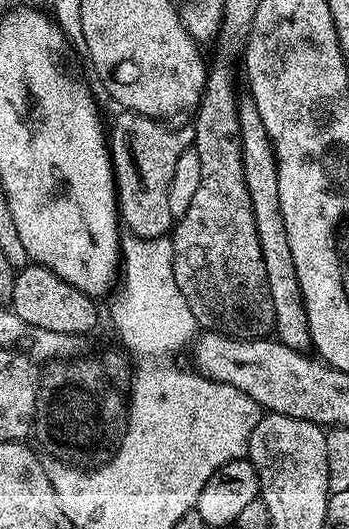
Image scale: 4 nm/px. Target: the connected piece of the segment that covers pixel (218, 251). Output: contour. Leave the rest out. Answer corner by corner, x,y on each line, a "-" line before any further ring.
225,66
208,71
205,91
197,105
193,127
193,145
199,156
199,189
191,200
187,212
176,219
171,231
173,240
173,271
175,284
183,292
183,300
191,308
198,327
214,334
226,334
230,338
264,338
273,334
275,308
271,304
271,288
267,288
267,268
263,268
263,252
259,248
259,234
255,232
254,213
251,212
251,196
247,196
247,184
243,180
243,154
239,136
237,104
239,94
233,91
233,78

